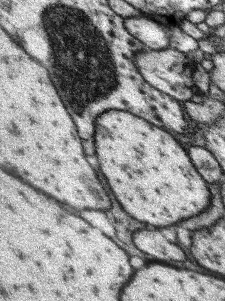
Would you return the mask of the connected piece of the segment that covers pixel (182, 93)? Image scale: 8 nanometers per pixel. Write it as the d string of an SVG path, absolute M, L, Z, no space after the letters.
M173 47L140 52L137 65L154 87L183 102L190 101L203 90L194 79L198 63L192 56Z

